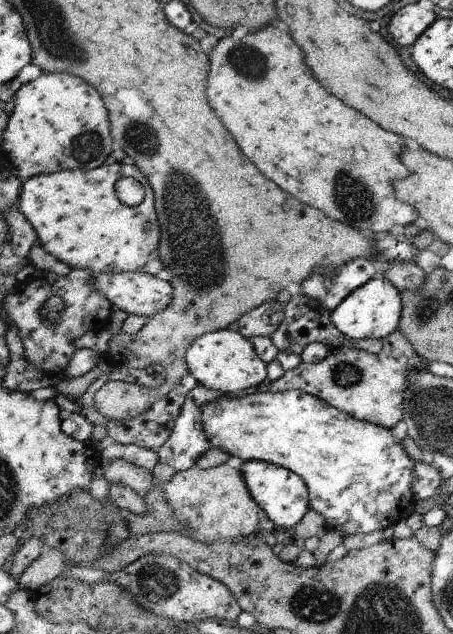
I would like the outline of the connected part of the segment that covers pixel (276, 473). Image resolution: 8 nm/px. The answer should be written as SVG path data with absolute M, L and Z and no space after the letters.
M247 461L244 468L245 481L254 497L267 516L274 522L278 533L283 534L287 528L293 528L305 518L310 508L309 486L303 477L291 469L263 461Z

